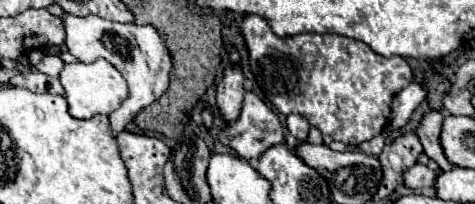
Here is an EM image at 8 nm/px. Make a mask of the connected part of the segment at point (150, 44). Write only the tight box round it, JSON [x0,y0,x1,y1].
[65,16,173,136]

